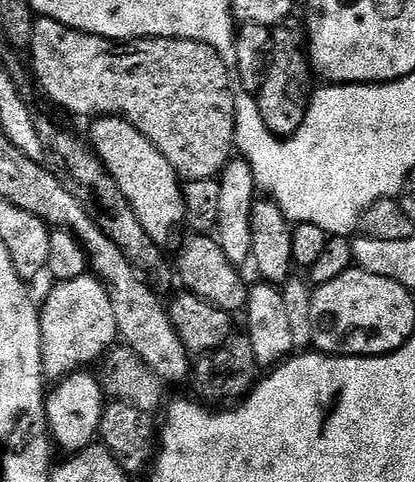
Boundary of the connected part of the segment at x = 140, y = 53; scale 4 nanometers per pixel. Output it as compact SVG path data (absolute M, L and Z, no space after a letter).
M46 16L34 19L33 33L31 34L31 42L27 49L28 59L31 61L31 72L41 83L41 88L58 104L61 108L66 108L69 112L74 112L77 116L89 116L88 118L96 118L98 116L122 116L127 122L131 122L131 126L138 128L142 134L147 137L154 146L159 150L159 154L163 154L163 158L167 158L167 162L171 162L171 166L177 171L178 177L182 181L186 180L212 180L220 177L221 171L229 165L231 157L235 152L235 141L237 138L237 115L235 114L235 92L229 89L229 72L230 65L223 62L223 58L219 58L219 54L211 46L207 46L201 40L182 40L180 38L172 40L171 38L163 38L162 36L154 36L148 40L108 40L102 36L95 34L87 34L80 32L74 28L63 26L59 22L55 22Z

